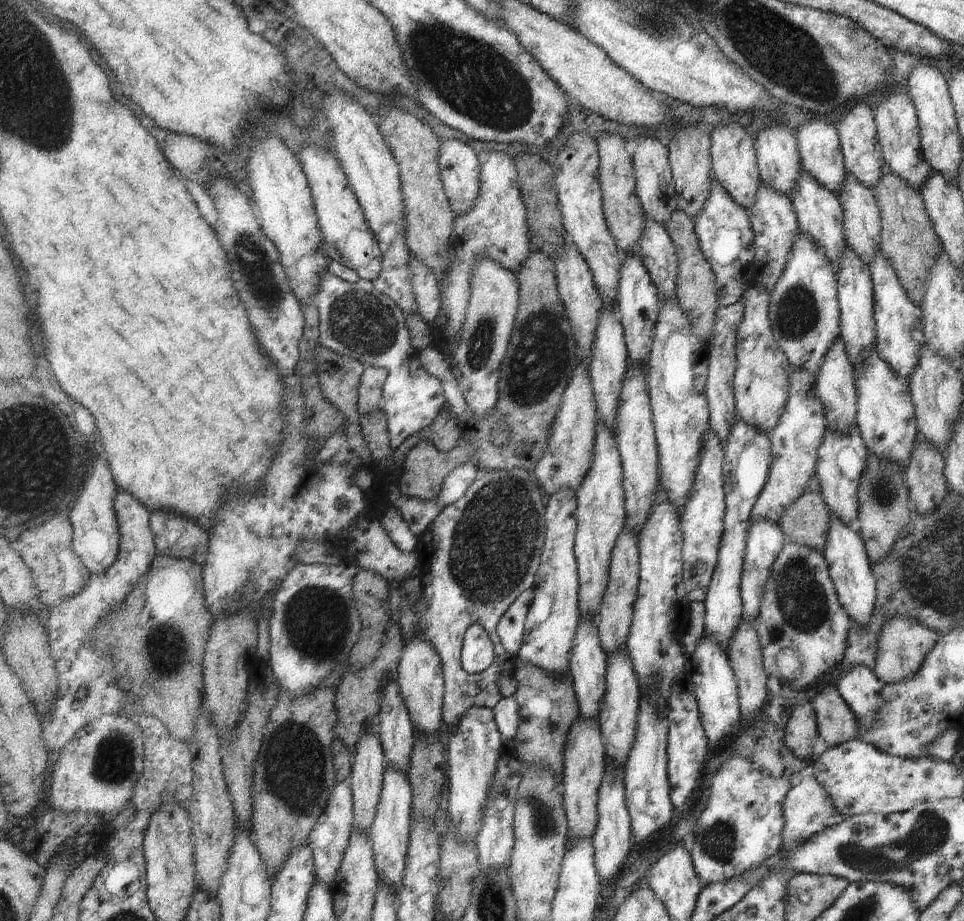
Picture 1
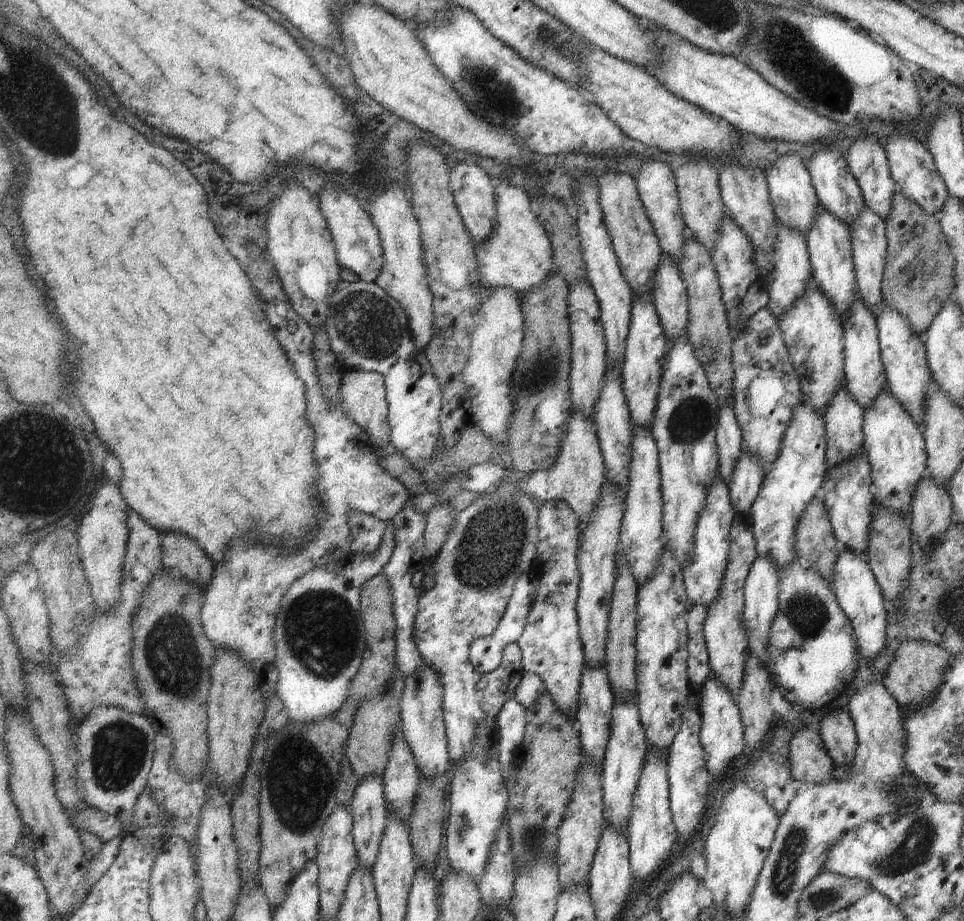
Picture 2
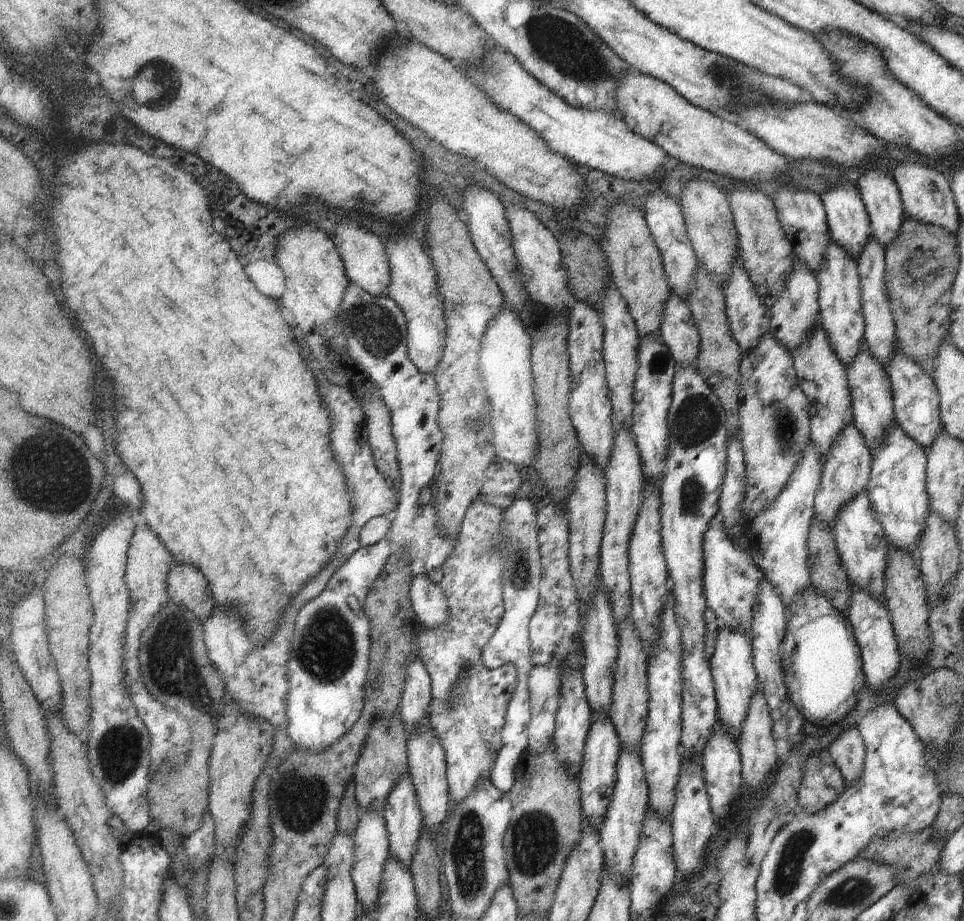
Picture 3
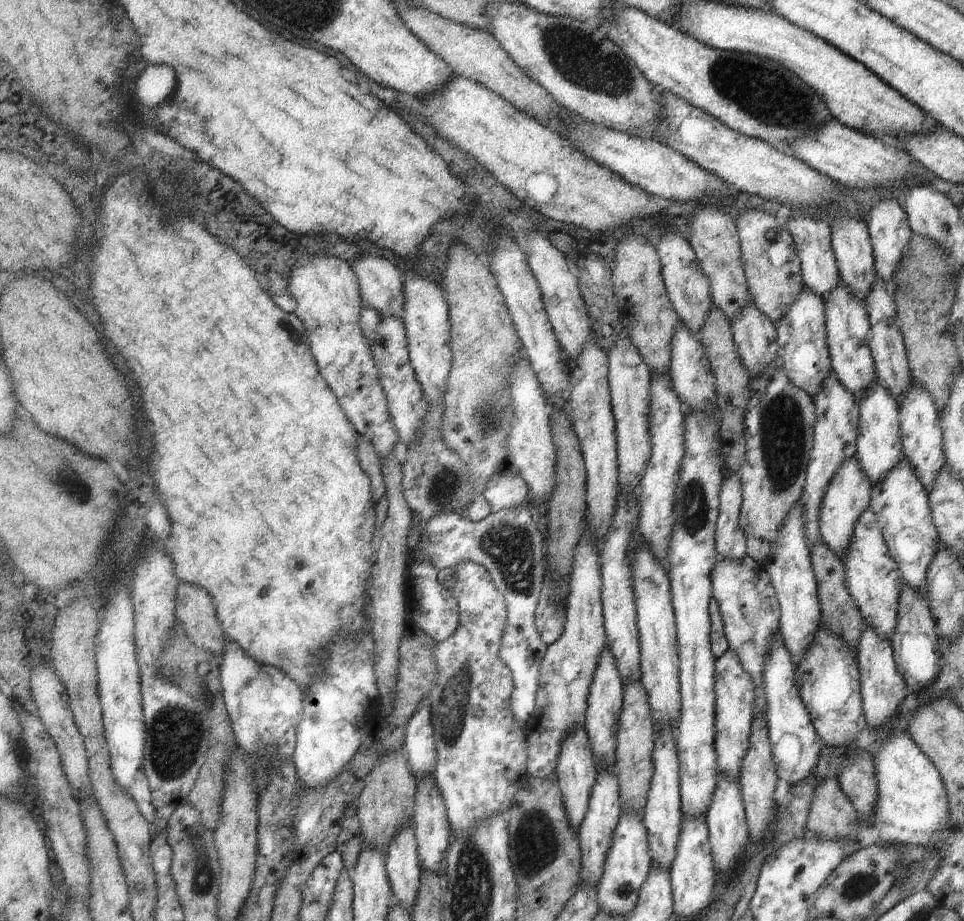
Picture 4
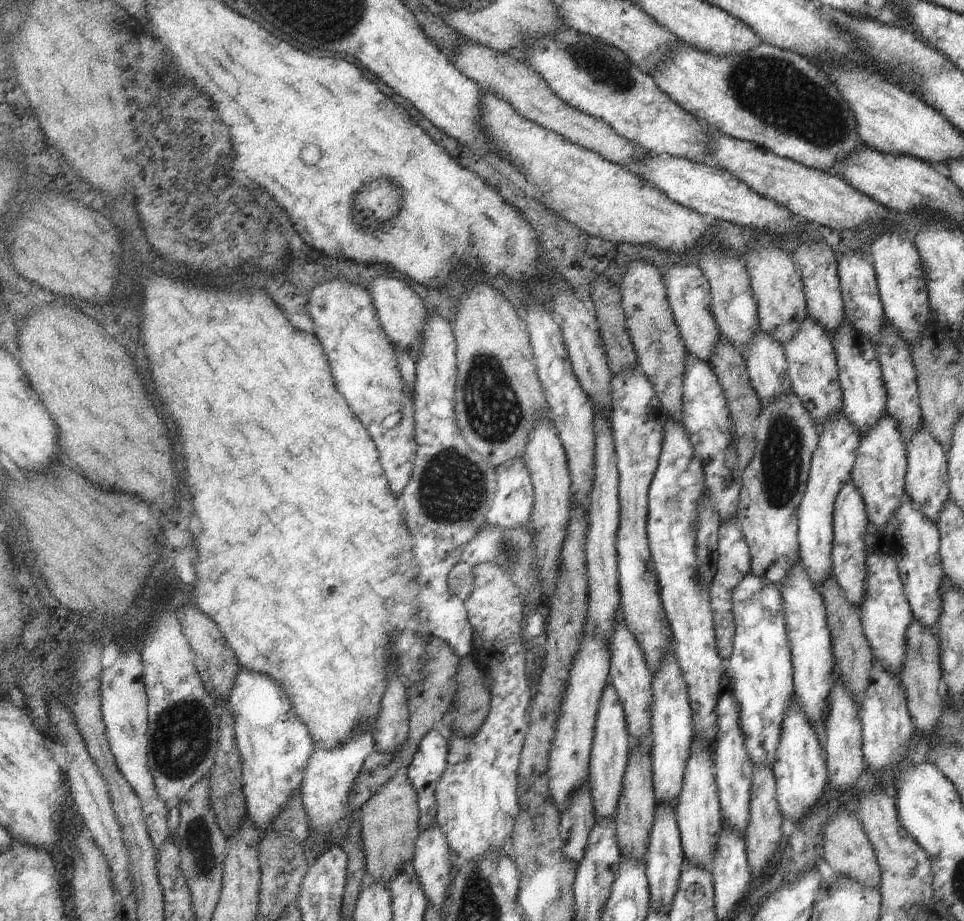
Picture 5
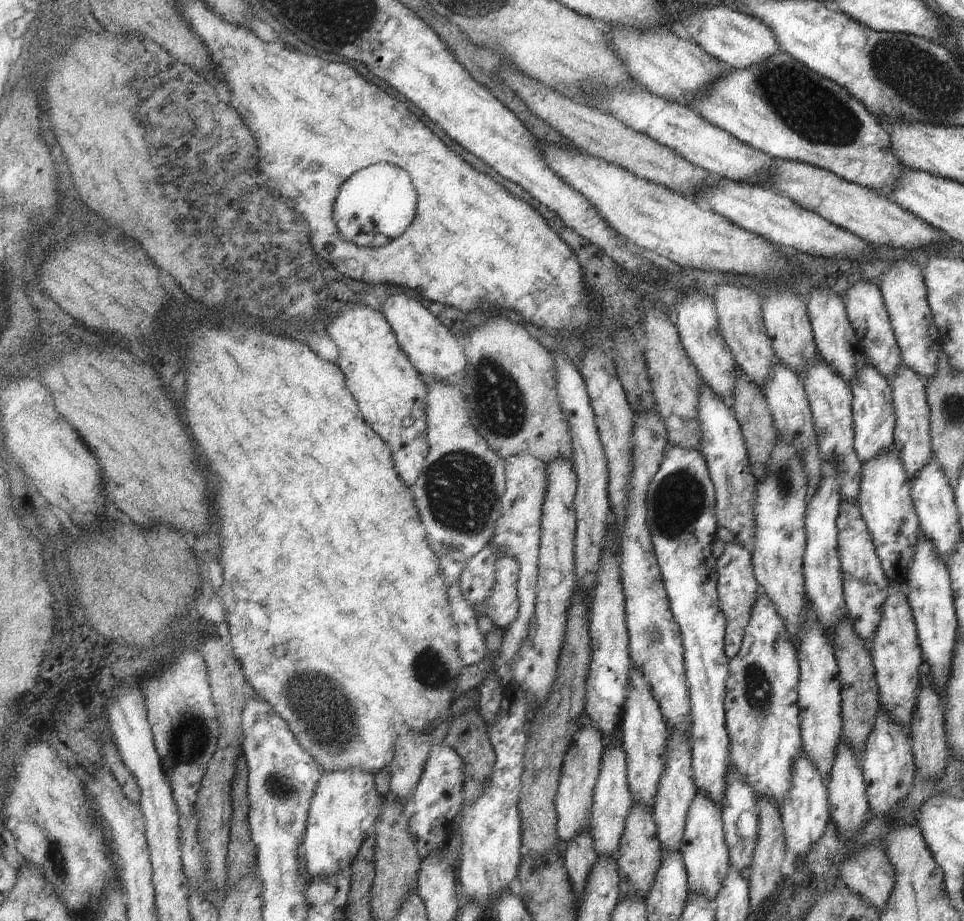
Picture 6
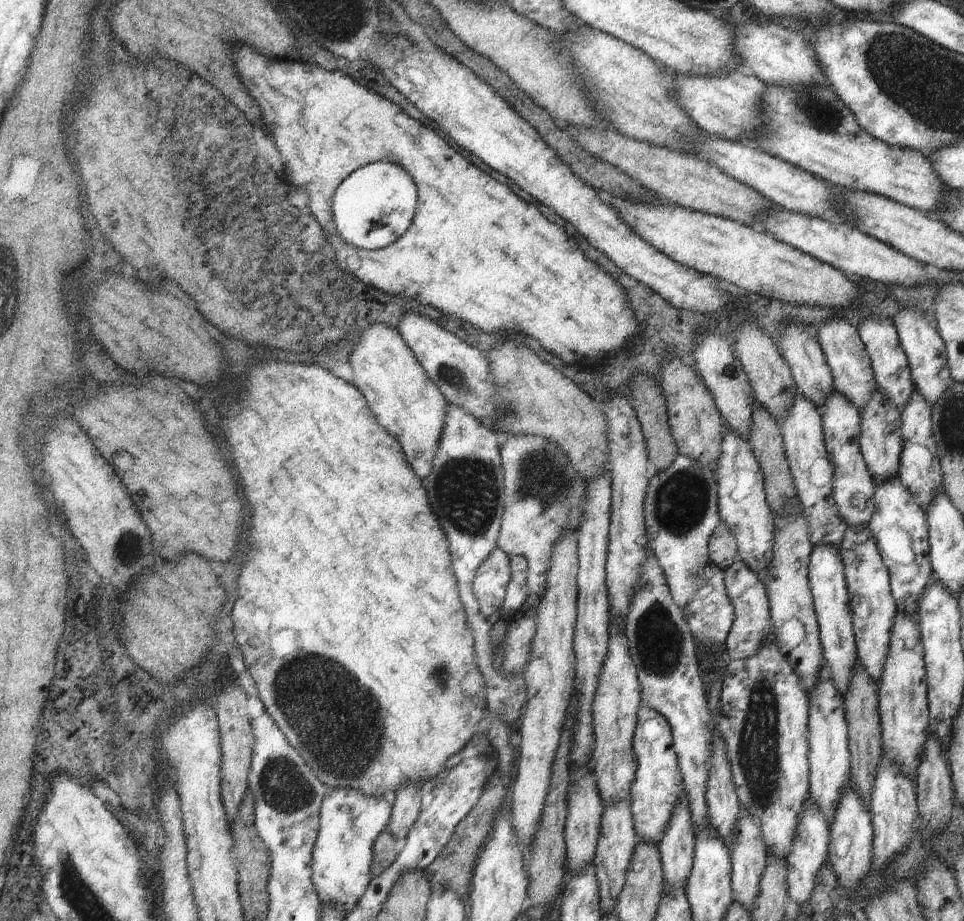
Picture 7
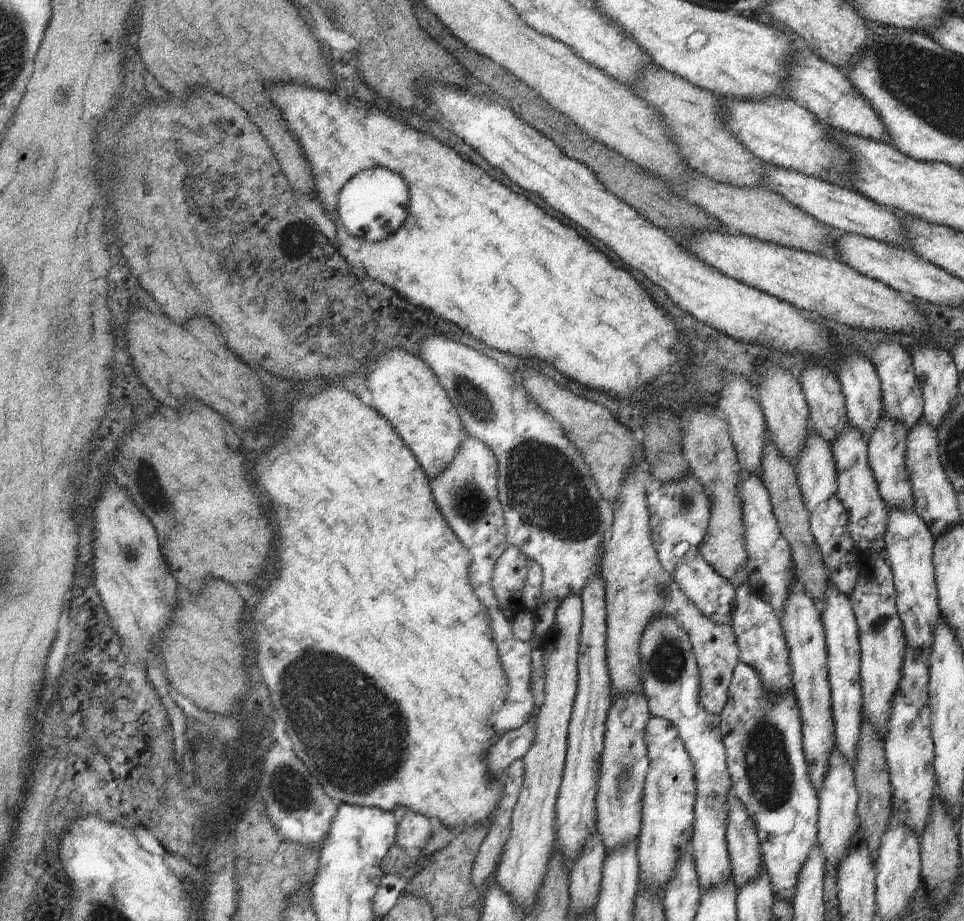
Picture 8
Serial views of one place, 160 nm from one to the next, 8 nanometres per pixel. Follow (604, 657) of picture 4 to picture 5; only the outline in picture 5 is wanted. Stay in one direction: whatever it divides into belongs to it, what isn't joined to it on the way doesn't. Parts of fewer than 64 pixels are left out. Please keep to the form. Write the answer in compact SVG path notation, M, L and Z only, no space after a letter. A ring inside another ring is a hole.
M611 682L604 689L600 703L590 762L590 777L587 784L591 788L597 820L615 820L620 796L624 788L624 776L632 750L631 736L628 731L628 718L625 714L624 704L621 702L620 696Z

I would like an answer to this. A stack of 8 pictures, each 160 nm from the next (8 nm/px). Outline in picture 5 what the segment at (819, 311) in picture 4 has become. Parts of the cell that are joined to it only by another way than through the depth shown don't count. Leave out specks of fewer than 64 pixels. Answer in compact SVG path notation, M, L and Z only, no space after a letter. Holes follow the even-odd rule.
M805 317L797 332L782 345L786 360L786 375L789 377L792 392L809 413L813 428L819 430L830 416L842 410L842 390L838 383L836 354L823 328L812 317Z

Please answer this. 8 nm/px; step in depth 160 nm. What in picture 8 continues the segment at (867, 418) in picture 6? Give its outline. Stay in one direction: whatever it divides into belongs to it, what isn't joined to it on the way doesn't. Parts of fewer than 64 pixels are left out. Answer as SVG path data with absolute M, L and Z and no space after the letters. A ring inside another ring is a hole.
M882 414L878 423L867 437L866 455L868 465L870 466L877 485L879 496L886 506L894 509L912 510L914 500L910 487L910 478L904 465L904 450L906 447L907 433L907 429L902 424Z

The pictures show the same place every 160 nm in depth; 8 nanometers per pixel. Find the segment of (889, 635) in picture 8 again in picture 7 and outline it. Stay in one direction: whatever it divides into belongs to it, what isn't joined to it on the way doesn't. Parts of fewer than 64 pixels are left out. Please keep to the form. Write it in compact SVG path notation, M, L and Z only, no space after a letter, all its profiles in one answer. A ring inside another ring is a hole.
M846 527L837 547L852 614L850 622L856 646L856 660L861 670L877 684L888 651L889 631L896 615L896 606L889 588L889 575L880 559L875 539L867 528Z

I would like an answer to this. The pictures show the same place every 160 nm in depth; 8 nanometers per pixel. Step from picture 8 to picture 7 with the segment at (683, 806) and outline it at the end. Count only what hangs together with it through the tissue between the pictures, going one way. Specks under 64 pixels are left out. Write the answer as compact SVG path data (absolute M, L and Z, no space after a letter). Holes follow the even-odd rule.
M644 699L641 703L640 711L638 712L638 723L636 735L633 739L634 751L637 755L638 769L636 779L632 786L632 813L634 816L634 824L639 838L649 844L655 844L659 848L660 842L665 836L666 830L669 828L670 820L673 816L673 811L676 811L680 798L686 792L684 781L684 773L680 765L680 756L677 754L674 744L674 738L669 721L655 709L649 707Z

